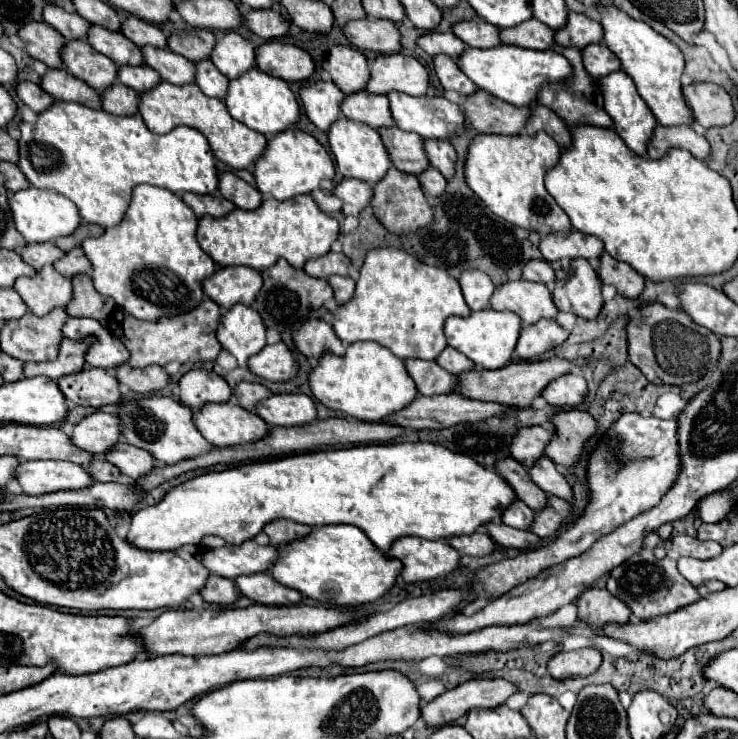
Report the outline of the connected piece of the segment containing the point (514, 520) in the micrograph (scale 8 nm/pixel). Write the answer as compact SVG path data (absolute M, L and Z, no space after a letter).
M521 500L515 502L515 506L509 506L503 516L503 524L519 528L519 530L529 530L533 522L535 522L535 512L527 508Z

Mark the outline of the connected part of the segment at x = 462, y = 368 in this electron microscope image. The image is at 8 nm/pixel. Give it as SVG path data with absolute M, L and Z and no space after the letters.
M447 346L447 348L443 350L443 354L439 354L437 364L439 364L441 368L445 368L447 372L451 372L451 374L463 374L463 372L471 372L471 370L475 368L475 364L473 364L465 354L457 352L457 350L451 348L451 346Z

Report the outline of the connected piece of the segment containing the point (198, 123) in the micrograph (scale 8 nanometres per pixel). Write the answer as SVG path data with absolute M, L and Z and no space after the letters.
M159 82L159 86L155 86L153 90L141 94L139 114L145 120L147 128L153 130L155 134L171 132L177 126L189 126L189 128L203 132L205 138L209 140L215 156L223 164L227 164L229 168L235 168L235 170L253 168L255 162L259 160L259 156L263 156L267 150L267 138L263 134L259 134L259 132L243 126L235 118L231 118L223 100L205 96L197 84L175 86L175 84Z

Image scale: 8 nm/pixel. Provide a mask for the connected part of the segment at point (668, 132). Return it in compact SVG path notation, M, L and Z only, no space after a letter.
M657 126L653 132L653 140L649 142L649 158L661 160L673 148L689 150L699 160L711 158L709 142L703 136L695 134L691 126L673 126L673 128Z

